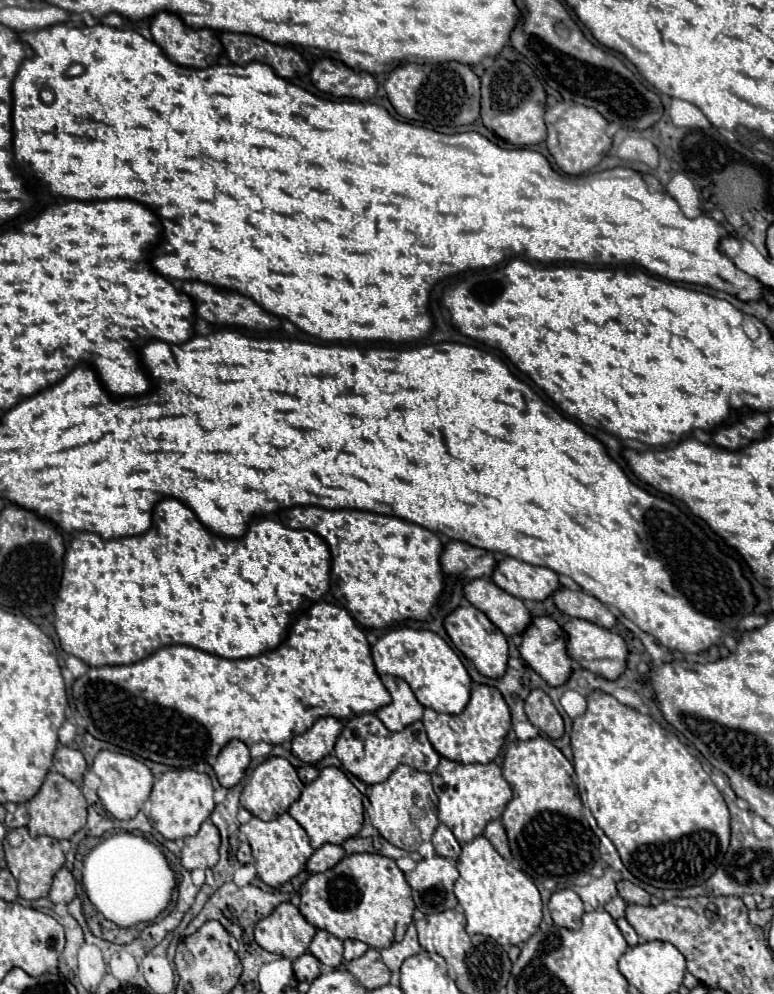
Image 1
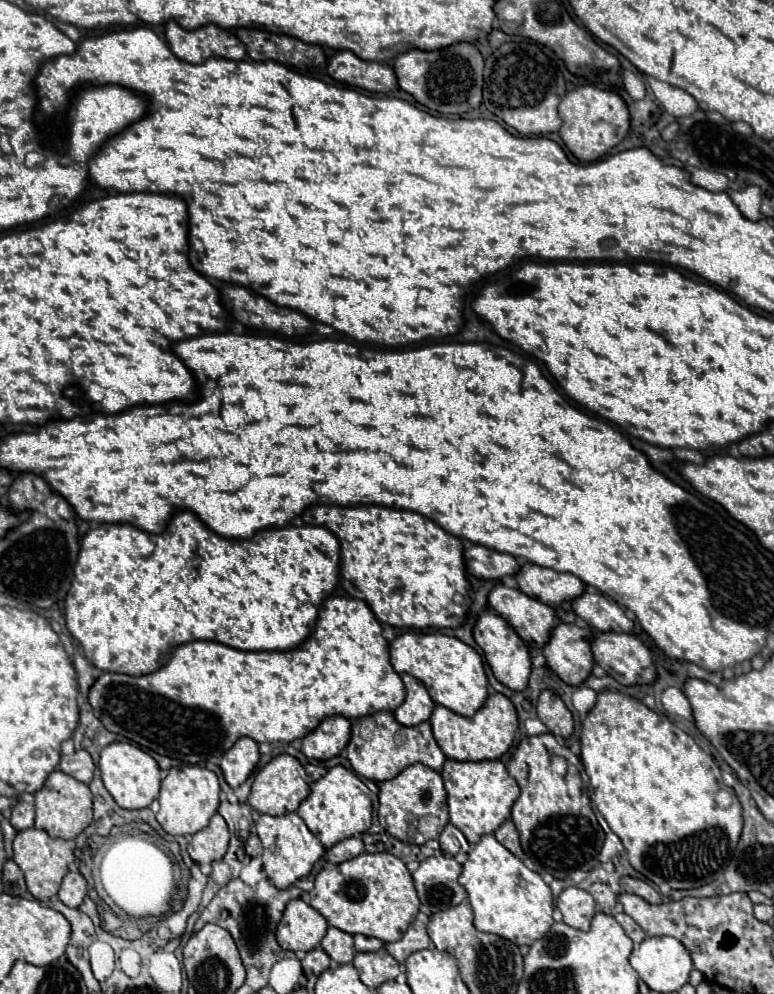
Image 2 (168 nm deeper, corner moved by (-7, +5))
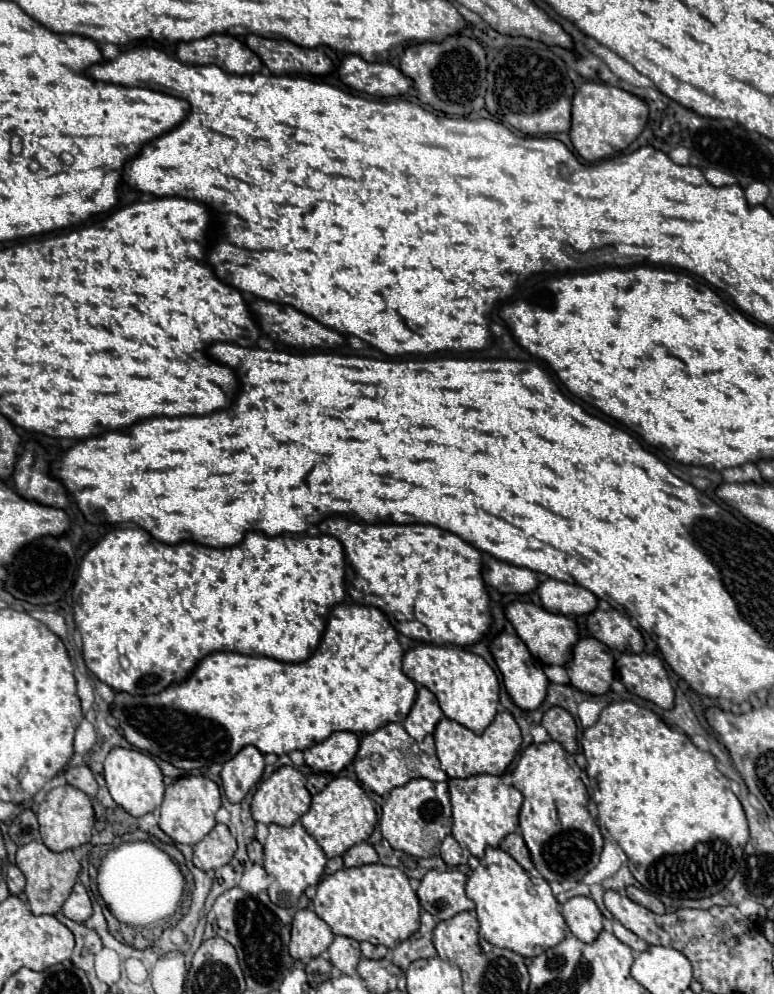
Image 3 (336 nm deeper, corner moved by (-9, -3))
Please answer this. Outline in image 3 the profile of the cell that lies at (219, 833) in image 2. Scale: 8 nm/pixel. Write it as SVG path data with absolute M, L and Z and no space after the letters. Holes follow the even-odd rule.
M217 824L199 844L195 844L193 864L203 872L213 872L225 866L237 850L235 838L225 824Z

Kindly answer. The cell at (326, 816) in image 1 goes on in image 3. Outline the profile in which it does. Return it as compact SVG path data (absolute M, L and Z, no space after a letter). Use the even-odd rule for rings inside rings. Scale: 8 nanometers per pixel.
M337 776L325 786L325 790L313 796L311 808L301 816L301 824L317 840L325 856L333 858L333 856L345 854L351 846L365 842L371 836L377 824L377 812L375 812L373 800L357 782L345 776Z

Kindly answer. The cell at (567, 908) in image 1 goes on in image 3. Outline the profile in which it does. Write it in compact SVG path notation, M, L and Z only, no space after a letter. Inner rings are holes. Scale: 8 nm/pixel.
M573 896L561 906L569 930L583 942L591 944L603 930L603 914L587 896Z

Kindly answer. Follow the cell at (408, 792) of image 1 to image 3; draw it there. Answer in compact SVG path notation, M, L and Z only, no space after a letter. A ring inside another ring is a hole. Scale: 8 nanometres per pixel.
M415 778L405 786L393 788L383 804L381 814L381 834L395 850L403 850L405 854L429 858L437 856L441 842L447 834L451 834L451 804L447 782L433 782L427 778Z

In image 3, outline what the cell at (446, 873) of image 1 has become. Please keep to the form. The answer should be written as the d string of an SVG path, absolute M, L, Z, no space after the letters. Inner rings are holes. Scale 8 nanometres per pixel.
M429 870L417 890L421 908L437 920L449 920L459 912L473 910L475 902L465 896L467 876L459 870Z

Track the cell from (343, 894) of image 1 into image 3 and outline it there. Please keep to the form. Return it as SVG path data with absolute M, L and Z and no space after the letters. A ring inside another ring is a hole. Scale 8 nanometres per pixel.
M365 864L359 868L343 868L331 876L325 876L317 884L317 894L315 894L313 906L315 906L313 908L315 914L329 924L333 934L349 936L357 942L367 940L371 944L383 944L387 948L393 948L399 942L403 942L405 938L409 938L417 930L417 922L419 922L419 914L421 914L421 904L419 904L417 894L409 886L409 878L399 868L391 868L391 866L383 866L383 864Z

